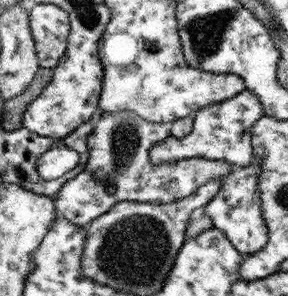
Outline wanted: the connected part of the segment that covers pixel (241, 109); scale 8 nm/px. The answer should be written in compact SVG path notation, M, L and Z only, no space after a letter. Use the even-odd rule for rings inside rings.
M243 90L234 98L208 105L193 117L193 130L182 138L166 138L166 141L152 146L151 161L160 163L174 160L220 160L234 167L248 167L253 162L254 148L251 144L252 125L264 116L263 103L251 90Z

